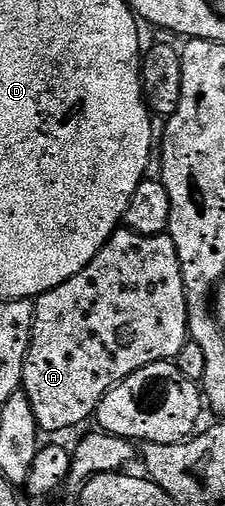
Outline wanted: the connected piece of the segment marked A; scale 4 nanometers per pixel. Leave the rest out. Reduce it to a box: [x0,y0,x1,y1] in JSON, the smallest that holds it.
[21,229,189,432]

